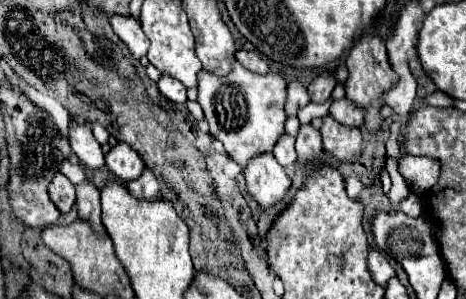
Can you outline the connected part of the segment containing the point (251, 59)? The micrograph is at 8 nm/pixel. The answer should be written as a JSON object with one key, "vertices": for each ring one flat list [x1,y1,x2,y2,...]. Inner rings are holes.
{"vertices":[[241,49,235,53,235,57,243,63,243,67,247,67,247,69,251,69,251,71,255,71,255,73,267,73,267,71,269,71,267,59,259,57,257,50,247,51]]}

